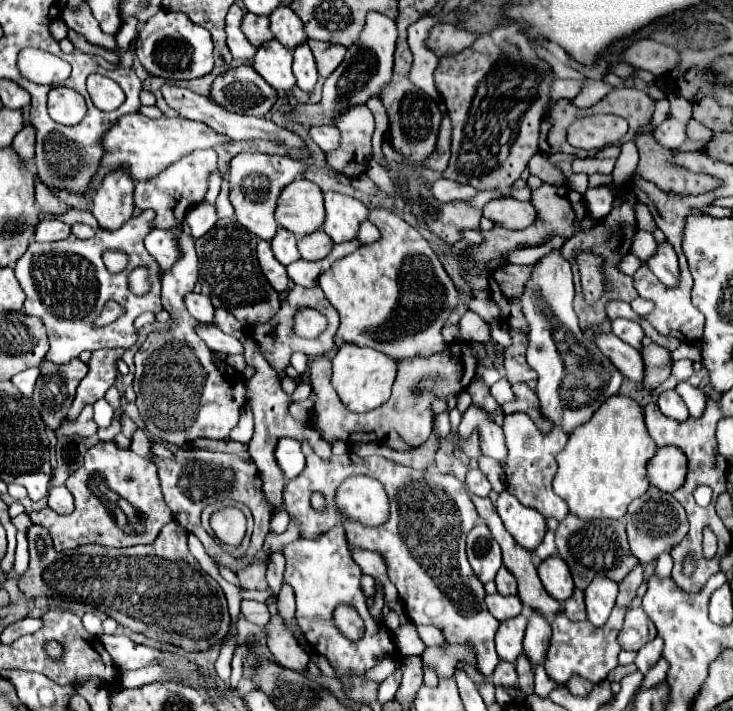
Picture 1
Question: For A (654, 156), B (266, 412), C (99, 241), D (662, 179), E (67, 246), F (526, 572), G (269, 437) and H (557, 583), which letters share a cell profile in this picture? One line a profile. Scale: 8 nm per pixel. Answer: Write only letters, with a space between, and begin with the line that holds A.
A D
B G
C E
F
H

